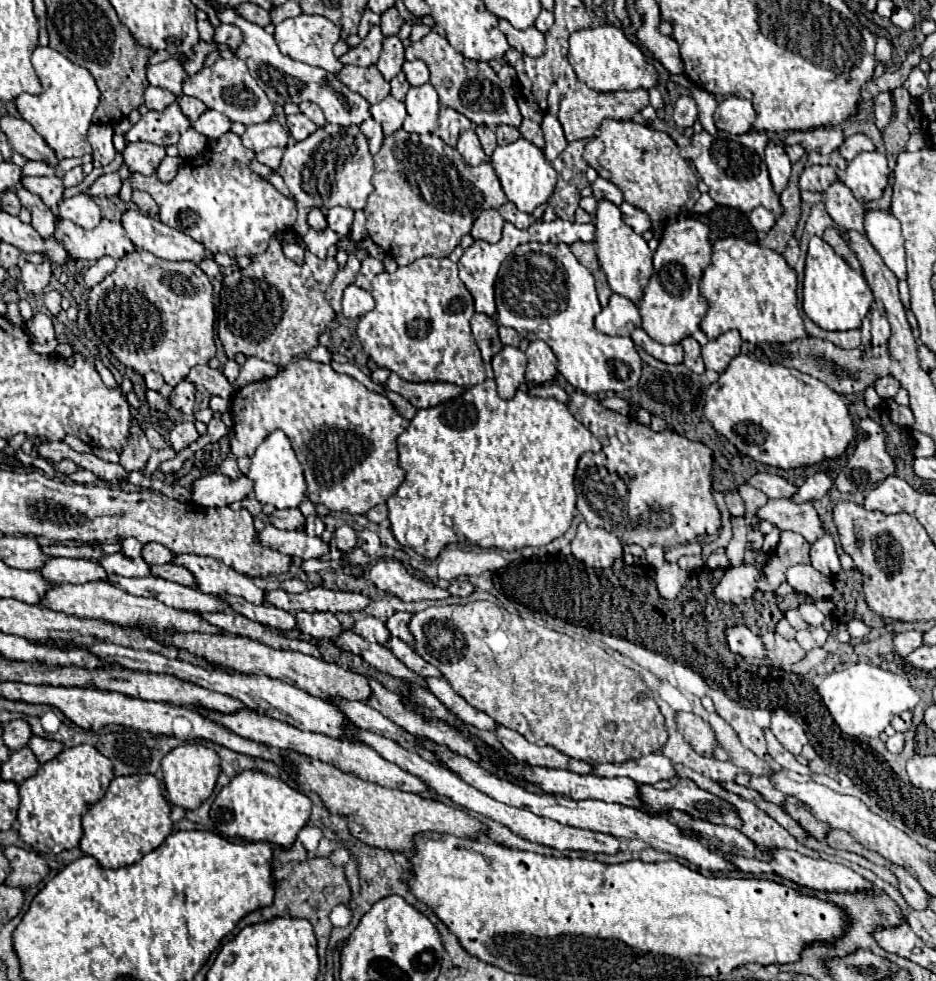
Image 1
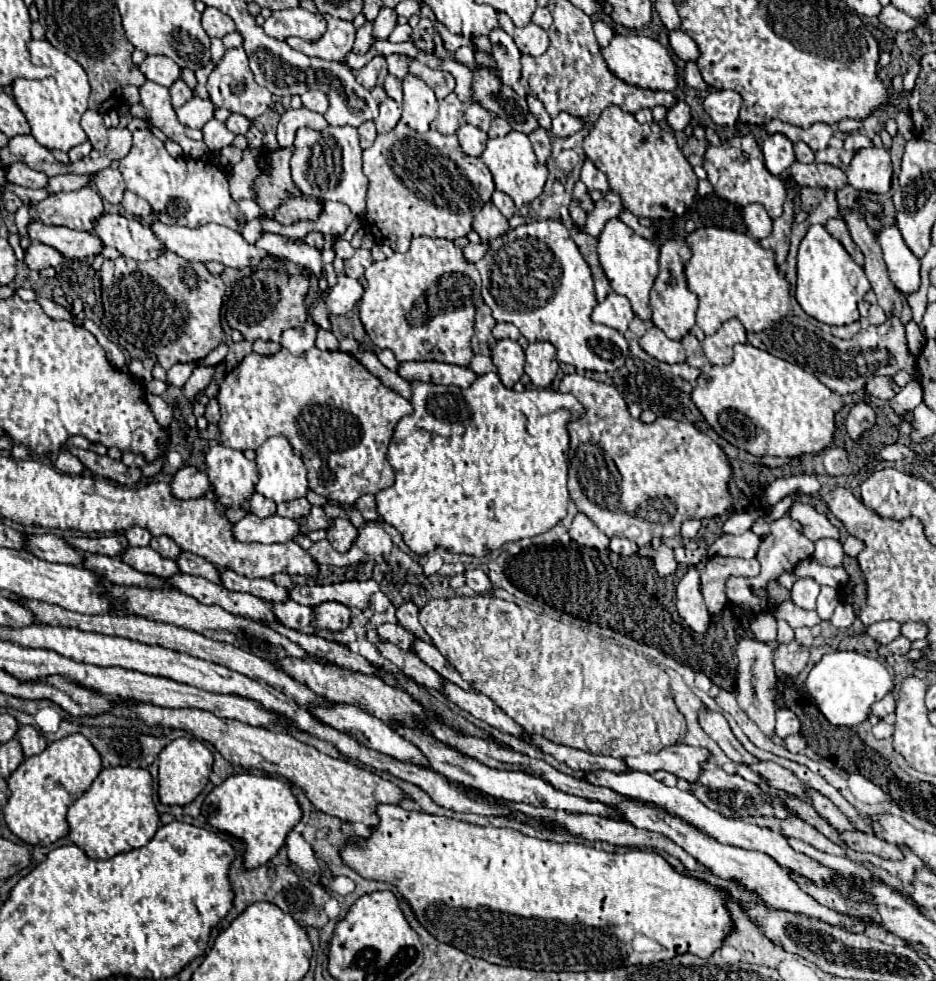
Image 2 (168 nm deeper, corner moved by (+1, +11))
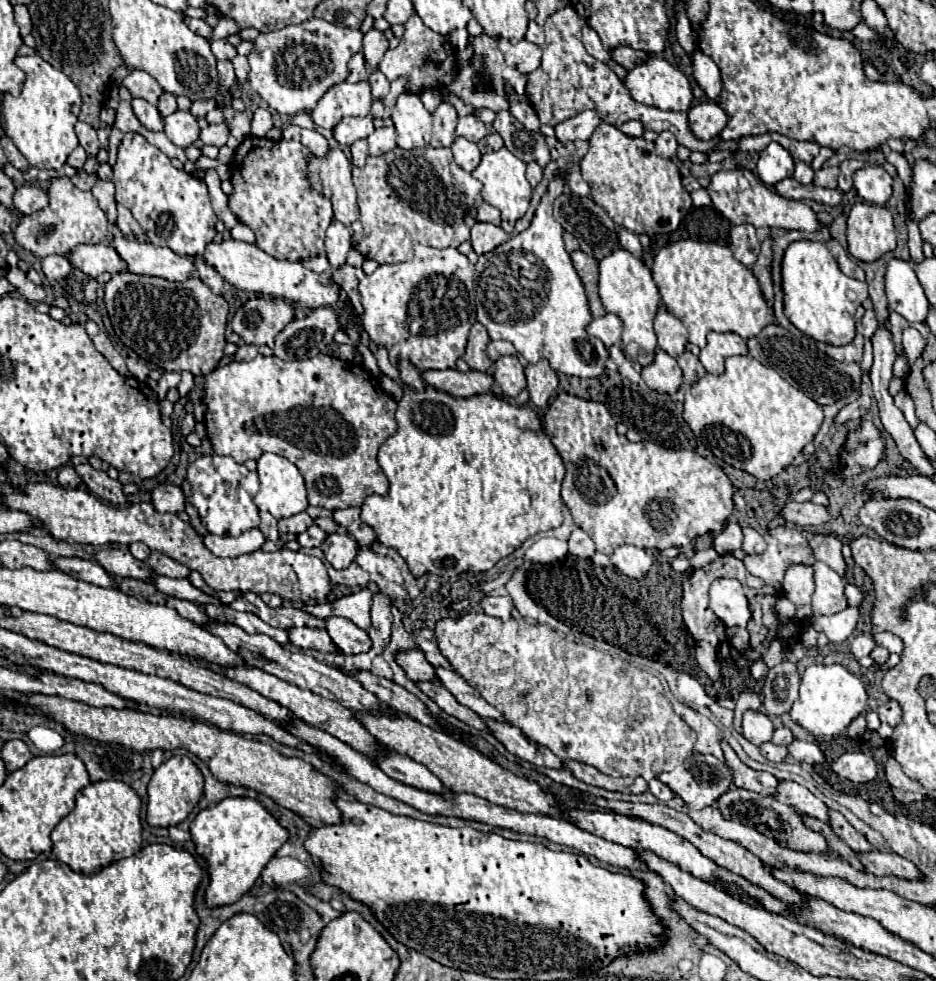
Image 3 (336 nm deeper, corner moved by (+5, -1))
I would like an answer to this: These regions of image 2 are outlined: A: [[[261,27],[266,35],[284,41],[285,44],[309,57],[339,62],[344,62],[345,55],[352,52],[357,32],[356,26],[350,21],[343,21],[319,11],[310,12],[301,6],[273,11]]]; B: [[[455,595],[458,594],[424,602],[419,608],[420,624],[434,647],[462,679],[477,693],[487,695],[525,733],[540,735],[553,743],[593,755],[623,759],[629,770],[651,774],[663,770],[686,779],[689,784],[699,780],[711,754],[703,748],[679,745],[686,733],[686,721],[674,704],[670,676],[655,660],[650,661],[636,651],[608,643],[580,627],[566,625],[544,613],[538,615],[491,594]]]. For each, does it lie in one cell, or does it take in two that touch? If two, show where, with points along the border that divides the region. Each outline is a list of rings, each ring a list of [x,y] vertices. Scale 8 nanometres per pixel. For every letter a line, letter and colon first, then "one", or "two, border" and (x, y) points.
A: two, border (324, 14), (326, 27), (316, 40), (308, 41), (298, 36), (290, 36), (284, 41)
B: two, border (678, 744), (669, 744), (657, 751), (629, 755), (623, 760)

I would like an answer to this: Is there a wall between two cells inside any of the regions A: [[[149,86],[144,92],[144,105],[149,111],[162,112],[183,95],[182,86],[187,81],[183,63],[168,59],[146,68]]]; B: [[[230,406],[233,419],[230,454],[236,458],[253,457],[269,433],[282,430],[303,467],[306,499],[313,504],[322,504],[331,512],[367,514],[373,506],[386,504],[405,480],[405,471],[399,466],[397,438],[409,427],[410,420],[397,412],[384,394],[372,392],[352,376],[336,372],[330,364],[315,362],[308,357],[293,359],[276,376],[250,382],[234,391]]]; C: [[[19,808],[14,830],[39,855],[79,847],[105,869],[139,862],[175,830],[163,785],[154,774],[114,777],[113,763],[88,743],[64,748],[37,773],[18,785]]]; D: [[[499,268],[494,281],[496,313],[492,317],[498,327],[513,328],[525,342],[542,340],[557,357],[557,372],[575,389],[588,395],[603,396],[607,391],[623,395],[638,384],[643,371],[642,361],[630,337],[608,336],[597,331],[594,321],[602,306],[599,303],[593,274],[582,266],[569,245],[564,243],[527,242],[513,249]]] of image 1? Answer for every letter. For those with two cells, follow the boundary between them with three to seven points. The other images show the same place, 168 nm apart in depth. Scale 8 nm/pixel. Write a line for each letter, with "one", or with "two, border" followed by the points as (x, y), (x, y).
A: two, border (149, 85), (162, 87), (170, 91), (177, 99)
B: one
C: two, border (114, 777), (108, 784), (104, 794), (80, 817), (81, 834), (78, 842), (79, 846)
D: one

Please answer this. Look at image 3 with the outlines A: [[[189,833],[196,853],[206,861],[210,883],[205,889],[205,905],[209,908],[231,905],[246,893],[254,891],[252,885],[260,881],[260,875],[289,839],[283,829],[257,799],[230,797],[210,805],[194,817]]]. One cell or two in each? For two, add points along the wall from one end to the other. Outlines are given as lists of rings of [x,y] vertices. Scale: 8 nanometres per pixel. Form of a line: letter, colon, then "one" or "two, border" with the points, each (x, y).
A: one

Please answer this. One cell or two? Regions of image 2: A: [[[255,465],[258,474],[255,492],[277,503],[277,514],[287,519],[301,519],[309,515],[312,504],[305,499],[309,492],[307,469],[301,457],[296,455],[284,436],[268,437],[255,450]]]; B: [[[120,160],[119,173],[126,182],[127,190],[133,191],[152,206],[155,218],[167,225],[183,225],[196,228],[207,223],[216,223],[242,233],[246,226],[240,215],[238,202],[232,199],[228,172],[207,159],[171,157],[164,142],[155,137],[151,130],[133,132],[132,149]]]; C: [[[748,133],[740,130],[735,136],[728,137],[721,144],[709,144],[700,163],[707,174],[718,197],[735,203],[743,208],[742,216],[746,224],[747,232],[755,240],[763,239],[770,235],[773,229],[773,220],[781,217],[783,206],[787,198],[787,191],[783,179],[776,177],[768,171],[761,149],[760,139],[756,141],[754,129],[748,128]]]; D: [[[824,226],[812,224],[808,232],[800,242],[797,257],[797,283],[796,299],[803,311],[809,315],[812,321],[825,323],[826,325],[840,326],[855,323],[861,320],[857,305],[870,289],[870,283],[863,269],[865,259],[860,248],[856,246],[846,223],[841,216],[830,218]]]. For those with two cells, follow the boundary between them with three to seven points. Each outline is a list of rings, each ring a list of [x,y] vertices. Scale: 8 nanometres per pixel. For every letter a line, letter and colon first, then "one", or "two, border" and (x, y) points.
A: two, border (304, 498), (302, 496), (277, 504)
B: one
C: two, border (742, 207), (751, 202), (759, 202), (772, 220)
D: two, border (822, 226), (843, 246), (849, 256), (862, 266)

